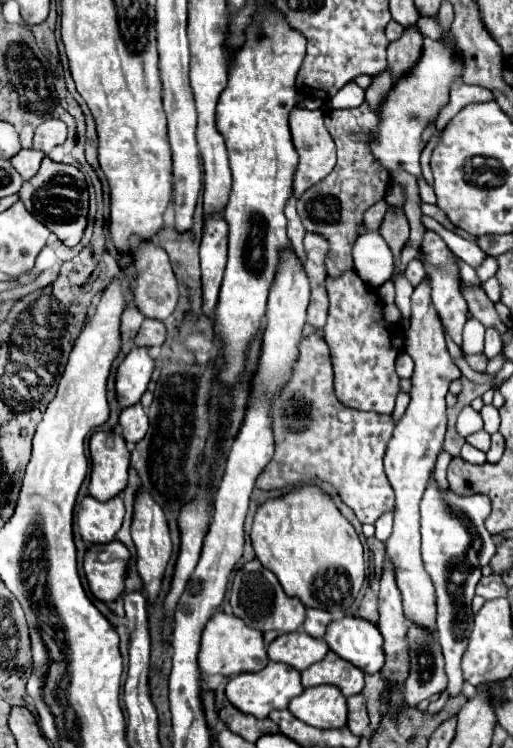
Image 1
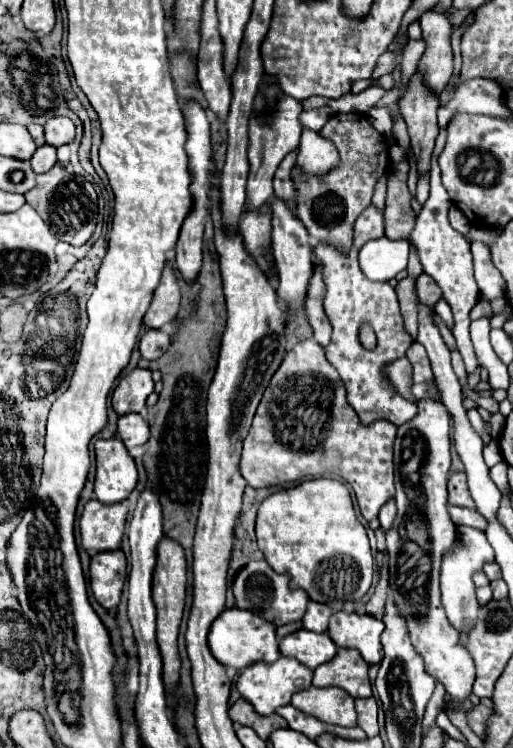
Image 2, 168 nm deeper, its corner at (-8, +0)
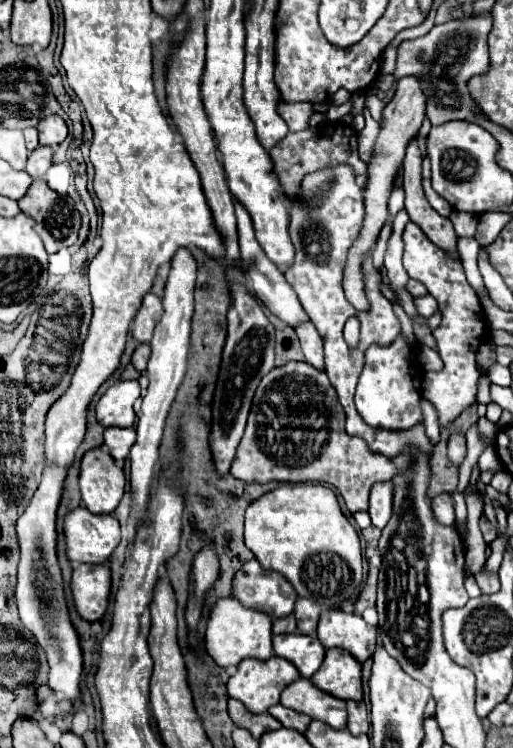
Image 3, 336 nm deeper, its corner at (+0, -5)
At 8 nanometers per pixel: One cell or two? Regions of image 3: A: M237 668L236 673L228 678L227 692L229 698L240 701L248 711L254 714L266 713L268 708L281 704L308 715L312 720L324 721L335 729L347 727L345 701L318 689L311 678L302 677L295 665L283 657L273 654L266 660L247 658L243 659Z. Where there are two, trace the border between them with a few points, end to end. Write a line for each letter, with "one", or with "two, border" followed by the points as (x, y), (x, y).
A: two, border (300, 676), (280, 694), (280, 703)

